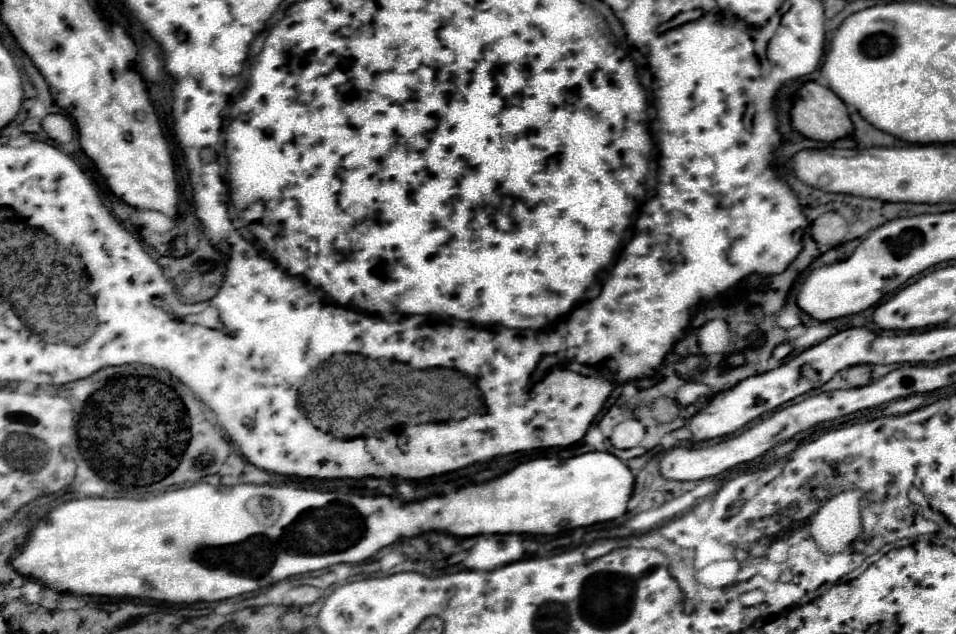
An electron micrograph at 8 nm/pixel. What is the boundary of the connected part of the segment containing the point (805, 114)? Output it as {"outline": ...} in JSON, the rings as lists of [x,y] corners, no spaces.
{"outline":[[[806,82],[800,88],[800,96],[790,114],[792,114],[792,126],[798,132],[802,132],[806,138],[812,138],[812,140],[834,142],[834,140],[840,140],[840,138],[852,134],[852,130],[854,130],[846,104],[830,88],[820,86],[818,82]]]}

